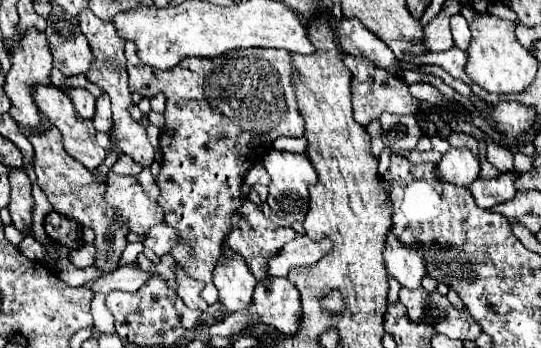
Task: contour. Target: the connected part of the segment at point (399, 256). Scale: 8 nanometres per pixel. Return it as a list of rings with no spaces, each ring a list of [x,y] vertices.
[[[392,229],[388,231],[386,247],[384,247],[384,261],[386,261],[388,273],[396,277],[402,287],[410,287],[410,289],[420,287],[420,279],[426,273],[420,251],[422,251],[422,245],[414,245],[414,247],[402,245],[394,237],[394,231]]]

